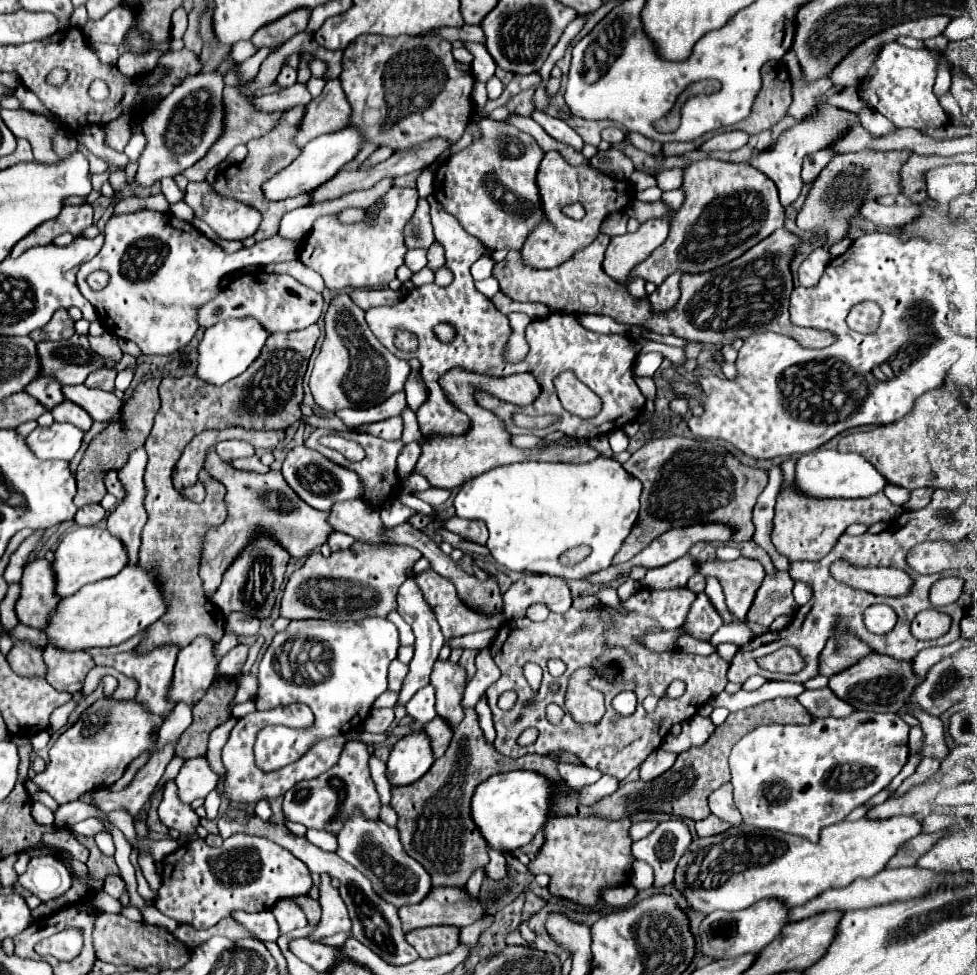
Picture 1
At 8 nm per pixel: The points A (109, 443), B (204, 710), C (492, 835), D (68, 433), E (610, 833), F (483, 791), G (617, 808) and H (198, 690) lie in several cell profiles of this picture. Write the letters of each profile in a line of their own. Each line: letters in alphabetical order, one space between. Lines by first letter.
A
B
C F
D
E
G
H

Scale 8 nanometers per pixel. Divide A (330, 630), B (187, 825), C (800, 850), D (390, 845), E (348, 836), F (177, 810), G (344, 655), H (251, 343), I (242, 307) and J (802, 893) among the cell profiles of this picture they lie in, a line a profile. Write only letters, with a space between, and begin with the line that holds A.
A G
B F
C J
D E
H
I

